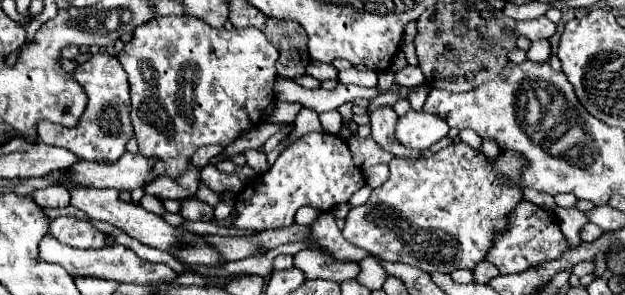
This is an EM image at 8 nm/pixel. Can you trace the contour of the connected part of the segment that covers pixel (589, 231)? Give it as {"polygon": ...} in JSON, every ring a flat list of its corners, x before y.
{"polygon":[[588,222,584,228,582,228,582,240,584,242,594,242,594,240,598,240,600,236,602,236,602,230,596,226,596,224,592,224,592,222]]}

